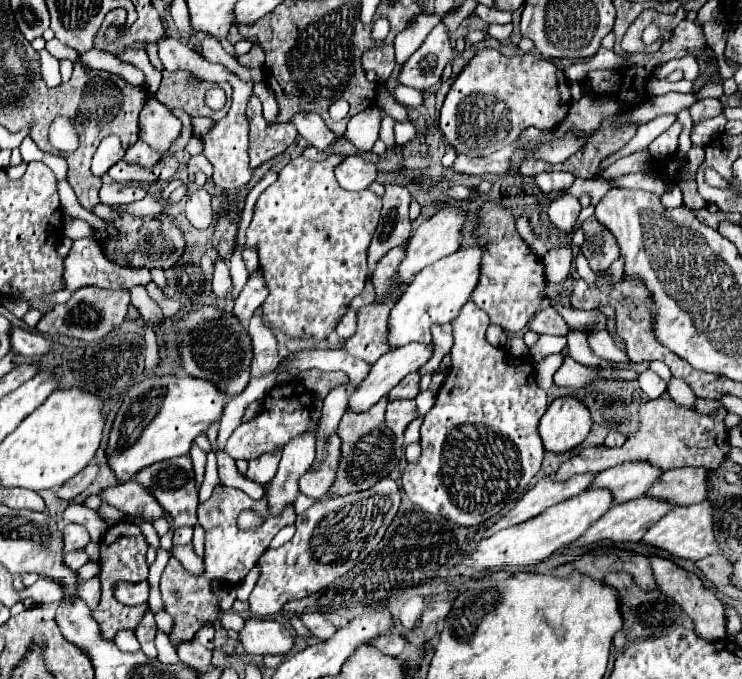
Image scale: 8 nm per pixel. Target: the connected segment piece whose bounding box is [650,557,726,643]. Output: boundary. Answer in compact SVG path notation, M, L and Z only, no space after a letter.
M650 557L650 563L652 563L652 569L654 569L654 577L658 577L660 591L666 593L670 599L674 599L686 611L686 615L694 623L694 631L698 633L698 637L702 637L704 641L712 641L712 643L724 639L726 637L726 621L722 621L722 601L710 589L706 589L702 585L700 577L680 569L670 559Z

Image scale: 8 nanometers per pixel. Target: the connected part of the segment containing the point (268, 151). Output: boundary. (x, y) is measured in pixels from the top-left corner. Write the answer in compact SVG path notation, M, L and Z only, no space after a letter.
M256 95L250 97L246 107L246 119L250 123L250 169L254 171L268 159L284 153L296 139L296 129L290 123L284 125L268 125L262 115L262 105Z

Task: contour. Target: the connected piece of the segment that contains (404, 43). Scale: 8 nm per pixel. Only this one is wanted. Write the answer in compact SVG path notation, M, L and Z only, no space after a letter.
M436 15L428 17L428 19L420 19L420 17L414 17L414 21L396 37L394 41L394 47L396 47L396 63L402 65L406 63L406 59L420 47L420 43L426 39L428 31L438 25L440 19Z

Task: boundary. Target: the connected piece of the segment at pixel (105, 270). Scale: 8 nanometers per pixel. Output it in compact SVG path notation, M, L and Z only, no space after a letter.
M94 237L76 239L64 261L66 261L64 277L66 277L68 291L76 291L76 289L82 289L86 285L94 285L100 289L114 289L114 291L130 291L136 285L146 287L150 283L150 271L146 271L146 269L122 269L122 267L114 265L108 257L104 257L102 243L94 241Z

